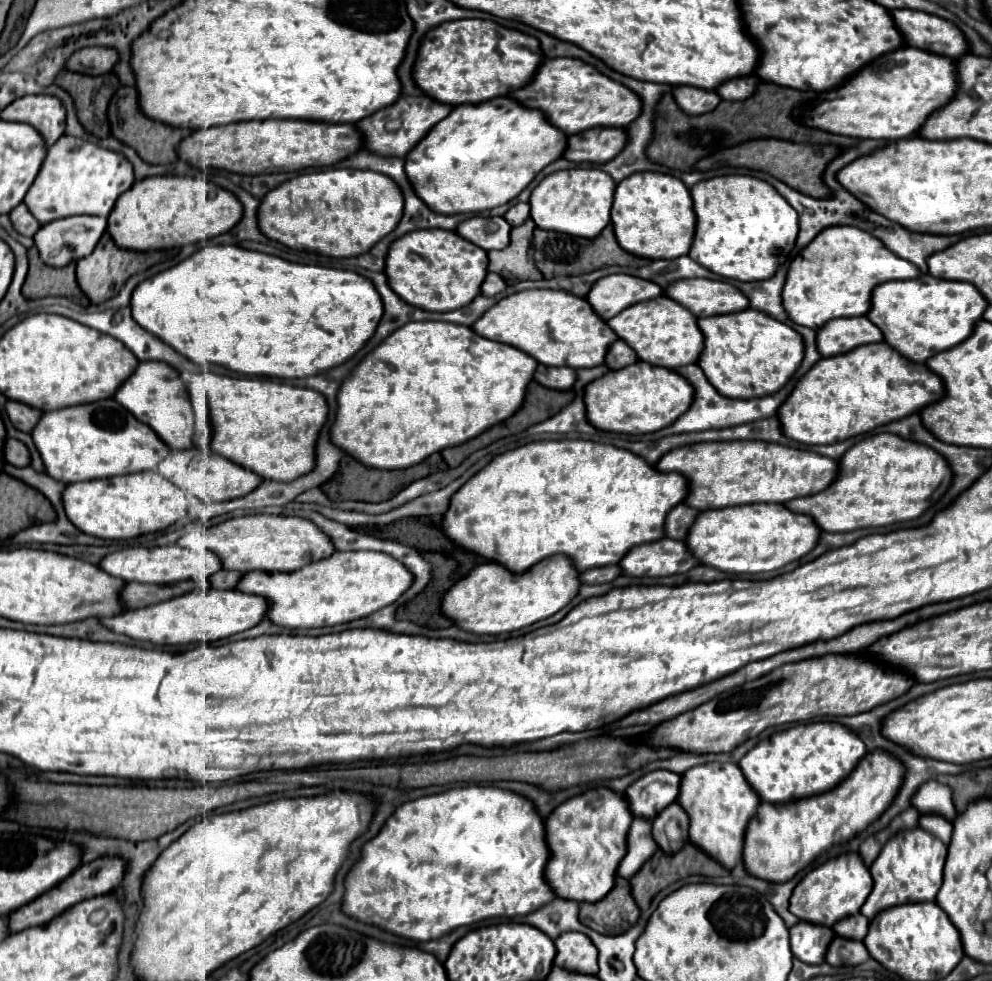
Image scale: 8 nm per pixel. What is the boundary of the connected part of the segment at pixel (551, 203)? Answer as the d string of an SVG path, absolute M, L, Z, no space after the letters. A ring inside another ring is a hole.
M571 168L545 176L531 192L531 218L539 228L595 238L609 222L615 182L599 168Z

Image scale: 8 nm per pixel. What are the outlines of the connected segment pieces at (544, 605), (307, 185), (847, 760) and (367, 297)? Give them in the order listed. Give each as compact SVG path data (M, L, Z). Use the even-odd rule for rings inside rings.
M565 554L549 556L523 574L509 572L497 562L477 566L467 578L459 580L443 600L445 614L451 614L457 626L475 634L501 634L521 630L545 620L567 606L579 594L579 570Z
M331 168L323 172L299 174L287 182L279 184L265 194L259 206L259 230L283 246L293 250L314 252L333 258L359 256L371 250L383 236L387 236L401 220L401 190L385 174L373 174L373 170L353 170L353 168Z
M815 722L793 726L761 740L741 758L739 768L745 774L747 784L757 790L755 794L761 802L787 804L833 790L853 772L863 756L865 744L851 730L835 722Z
M205 246L177 266L141 282L131 298L139 326L197 364L219 364L231 372L271 378L305 378L349 360L375 334L383 302L375 286L351 270L297 264L245 250L241 246Z

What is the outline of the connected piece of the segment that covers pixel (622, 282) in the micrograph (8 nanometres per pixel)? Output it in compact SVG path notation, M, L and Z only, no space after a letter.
M609 274L593 284L587 300L603 320L611 320L627 306L641 300L651 300L659 294L663 294L663 288L655 282L629 274Z

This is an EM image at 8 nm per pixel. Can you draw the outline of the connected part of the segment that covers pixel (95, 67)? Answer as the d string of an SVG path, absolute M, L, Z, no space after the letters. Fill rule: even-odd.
M99 46L81 48L67 58L65 70L87 74L87 76L99 76L99 74L111 72L115 62L117 62L115 50L105 50L105 48L99 48Z

